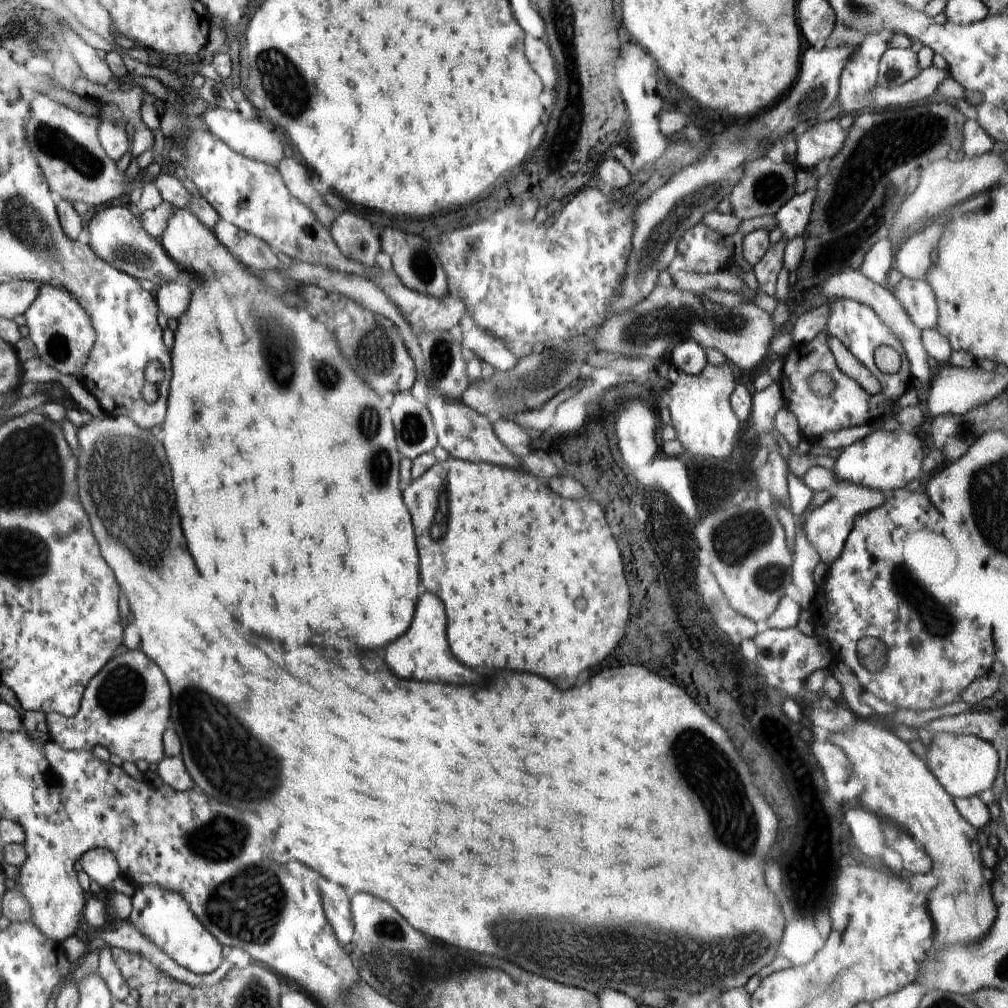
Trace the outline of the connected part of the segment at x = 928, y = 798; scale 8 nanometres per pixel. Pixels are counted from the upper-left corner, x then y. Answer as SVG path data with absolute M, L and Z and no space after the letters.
M858 717L856 722L850 728L844 729L840 732L830 733L827 738L834 746L843 749L851 766L851 776L864 781L864 788L860 793L860 804L862 804L862 807L868 810L868 812L874 813L878 818L881 816L882 818L888 818L888 820L892 820L895 825L904 828L904 830L908 830L907 833L911 836L915 844L921 847L921 849L931 858L931 866L933 866L932 870L934 870L932 874L938 876L938 884L936 884L936 888L930 892L930 914L932 914L932 920L934 920L934 928L936 928L936 932L934 932L934 936L932 936L932 945L928 948L926 956L936 957L943 949L946 949L950 945L964 945L965 949L978 949L978 942L980 942L985 935L990 932L990 929L996 920L996 907L993 903L993 898L990 892L990 877L984 876L983 874L983 863L981 862L980 856L981 845L983 843L978 842L977 832L974 826L972 826L967 820L964 820L960 813L958 813L958 810L954 806L952 797L942 788L942 786L940 786L939 780L936 780L936 777L928 770L927 764L912 752L909 743L902 742L894 732L886 730L886 728L882 728L882 726L876 727L876 724L874 724L874 722L869 722L867 718Z

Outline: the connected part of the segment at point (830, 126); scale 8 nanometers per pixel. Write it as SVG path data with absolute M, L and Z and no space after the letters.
M839 120L820 121L807 127L795 138L796 160L800 169L808 171L823 158L832 158L843 147L843 130Z

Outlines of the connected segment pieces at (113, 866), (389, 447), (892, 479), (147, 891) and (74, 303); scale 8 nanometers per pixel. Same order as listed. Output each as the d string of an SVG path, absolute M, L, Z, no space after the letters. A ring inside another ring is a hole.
M96 847L87 851L81 864L84 872L102 888L103 894L111 890L114 879L122 876L114 853L107 848Z
M173 207L173 215L168 219L164 234L161 239L161 244L165 248L165 252L168 253L180 267L187 269L188 272L192 272L195 276L197 286L191 288L190 302L186 312L180 316L177 320L178 326L174 332L174 343L171 348L171 381L169 384L168 393L168 416L166 416L166 424L164 424L164 448L166 448L166 454L168 454L168 462L172 466L172 478L174 478L174 490L176 490L176 506L178 506L178 514L180 514L180 524L182 524L182 530L184 530L184 536L188 540L188 550L190 554L194 556L194 564L198 568L198 572L202 574L202 578L208 582L214 598L218 600L220 604L220 616L224 616L224 620L240 620L240 622L246 622L250 626L250 622L242 616L244 612L246 614L260 614L260 620L258 620L258 626L254 628L254 632L258 634L266 634L268 638L276 640L276 642L290 642L290 644L312 644L312 646L332 646L334 650L342 650L340 644L344 642L344 652L348 652L350 644L354 644L356 648L360 650L376 650L376 648L382 648L386 646L388 642L396 640L398 636L402 636L414 616L414 610L416 610L416 602L418 602L418 586L420 586L420 568L418 568L418 550L416 550L416 536L414 536L414 526L412 526L412 520L410 520L410 514L408 514L408 508L404 506L402 502L402 492L398 488L398 470L401 456L398 452L396 442L396 431L394 423L389 412L389 408L382 402L381 396L365 381L360 380L360 376L354 372L354 368L348 364L348 360L342 356L340 348L338 348L338 342L336 338L324 328L325 324L312 315L306 308L300 309L299 307L290 307L284 303L280 292L272 289L268 283L263 281L263 278L258 274L254 273L244 263L237 261L234 255L215 237L215 234L207 229L196 216L190 210ZM242 564L244 564L244 576L260 576L260 584L234 584L234 578L230 578L230 570L234 572L234 568L238 570L236 572L236 580L240 580L240 572L242 572Z
M906 428L895 431L875 431L861 441L847 446L836 459L833 469L838 481L854 483L886 494L888 491L904 489L912 481L918 481L922 474L921 462L925 458L922 447L920 439Z
M153 884L139 885L131 894L132 910L127 918L152 944L164 951L178 966L194 974L214 972L222 964L222 945L194 916L188 903L177 892Z
M43 284L40 285L38 298L23 315L29 330L28 337L36 346L39 358L62 374L78 377L80 368L87 364L86 360L89 359L96 338L91 318L78 298L66 289Z

